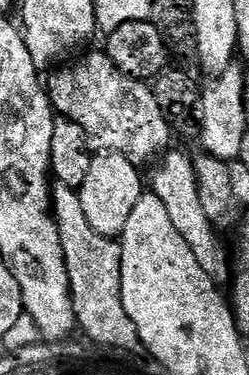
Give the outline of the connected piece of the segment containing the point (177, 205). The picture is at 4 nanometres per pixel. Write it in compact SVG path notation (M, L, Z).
M172 152L166 153L158 163L160 166L153 176L152 195L159 198L168 209L173 226L180 231L181 238L189 243L190 249L197 257L197 262L201 262L201 270L205 270L205 274L209 274L209 278L213 278L216 282L223 282L227 275L228 277L232 275L232 272L230 266L227 265L227 252L223 249L222 242L219 241L220 233L209 222L205 214L205 206L201 206L194 163L189 156L187 158L179 152Z

